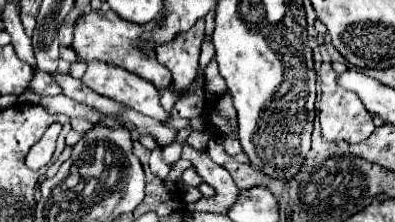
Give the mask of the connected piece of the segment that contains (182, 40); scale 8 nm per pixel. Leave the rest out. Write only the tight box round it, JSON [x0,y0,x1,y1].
[156,20,204,90]

